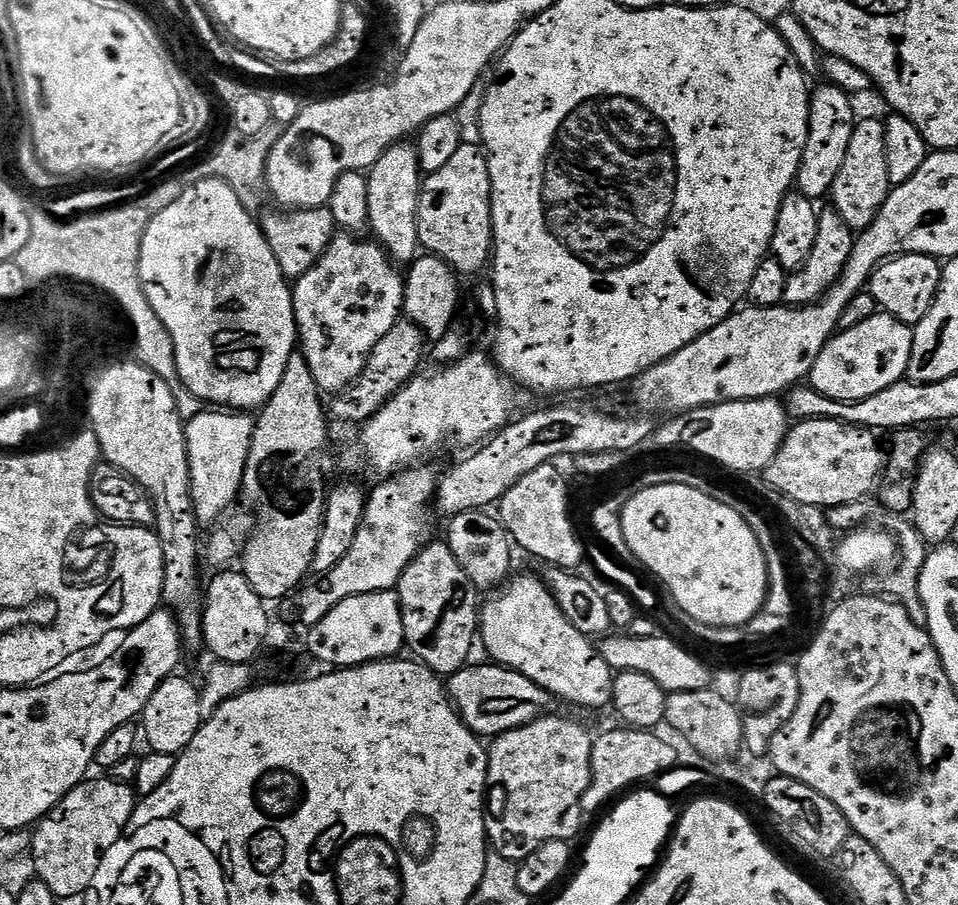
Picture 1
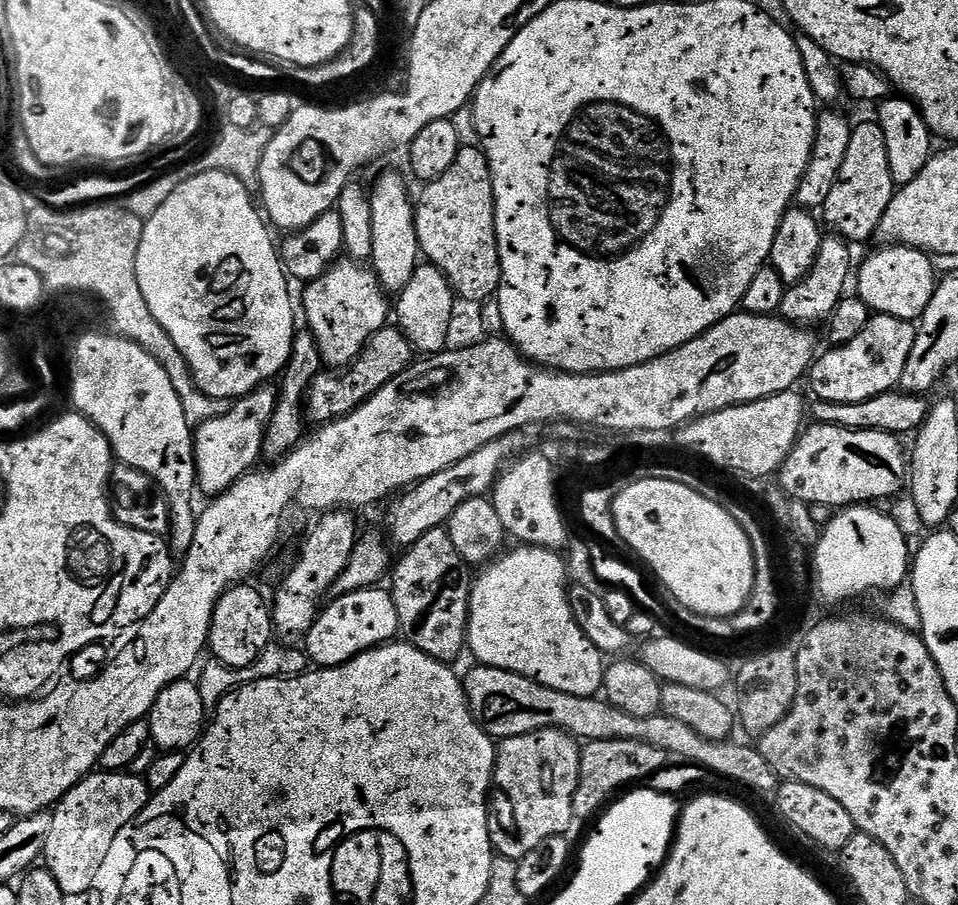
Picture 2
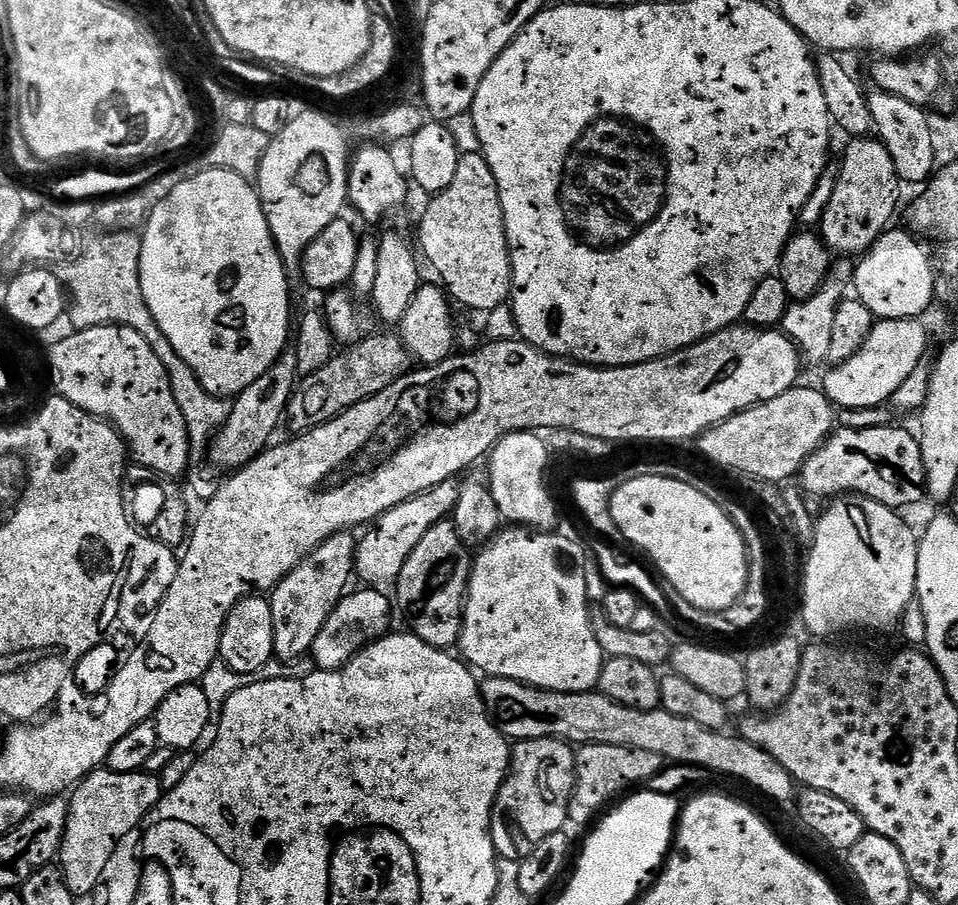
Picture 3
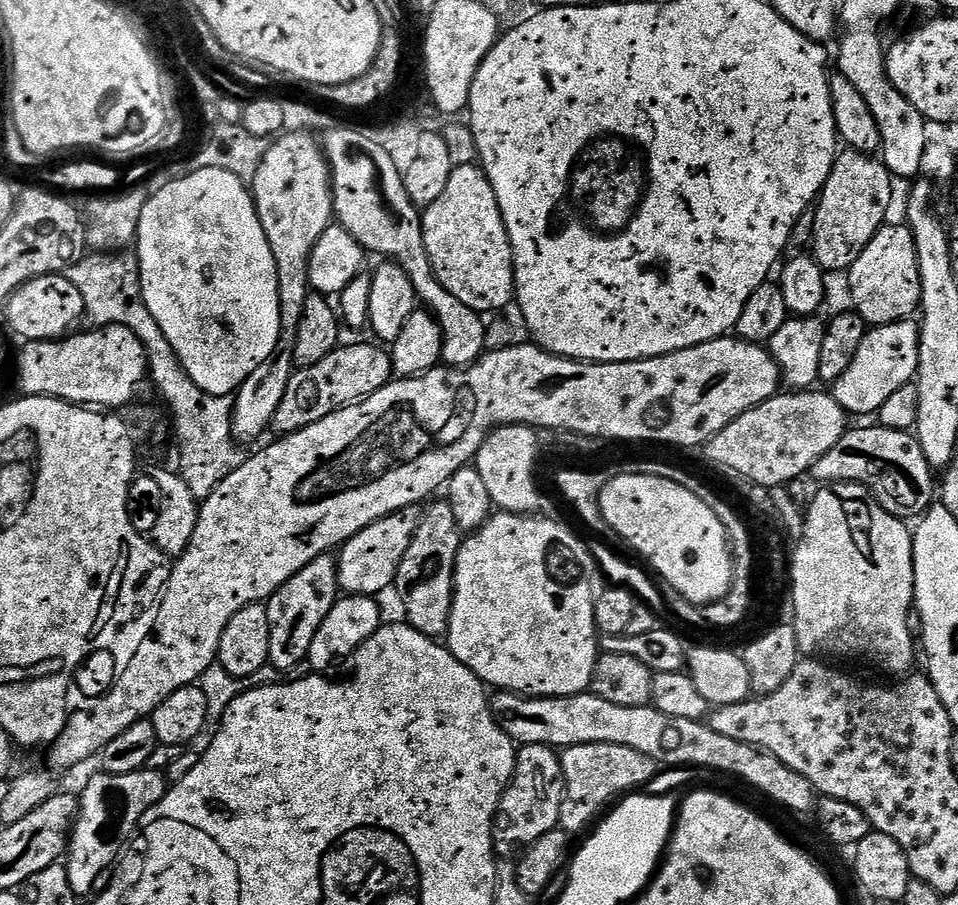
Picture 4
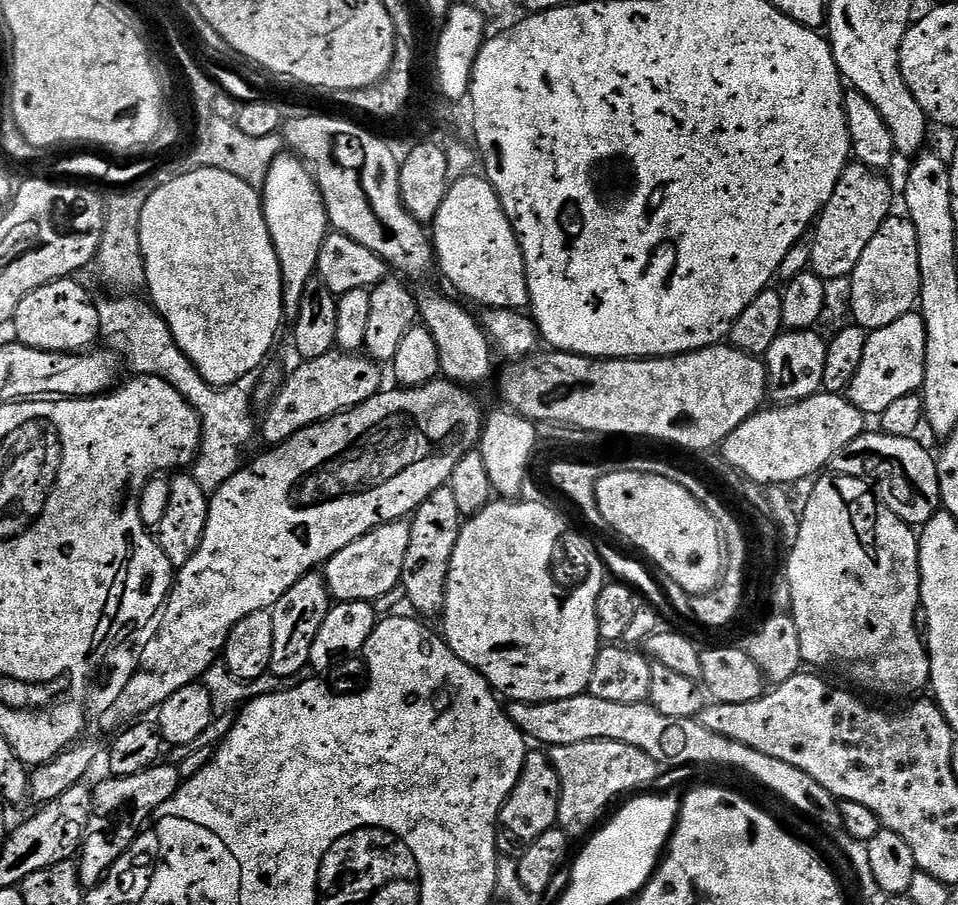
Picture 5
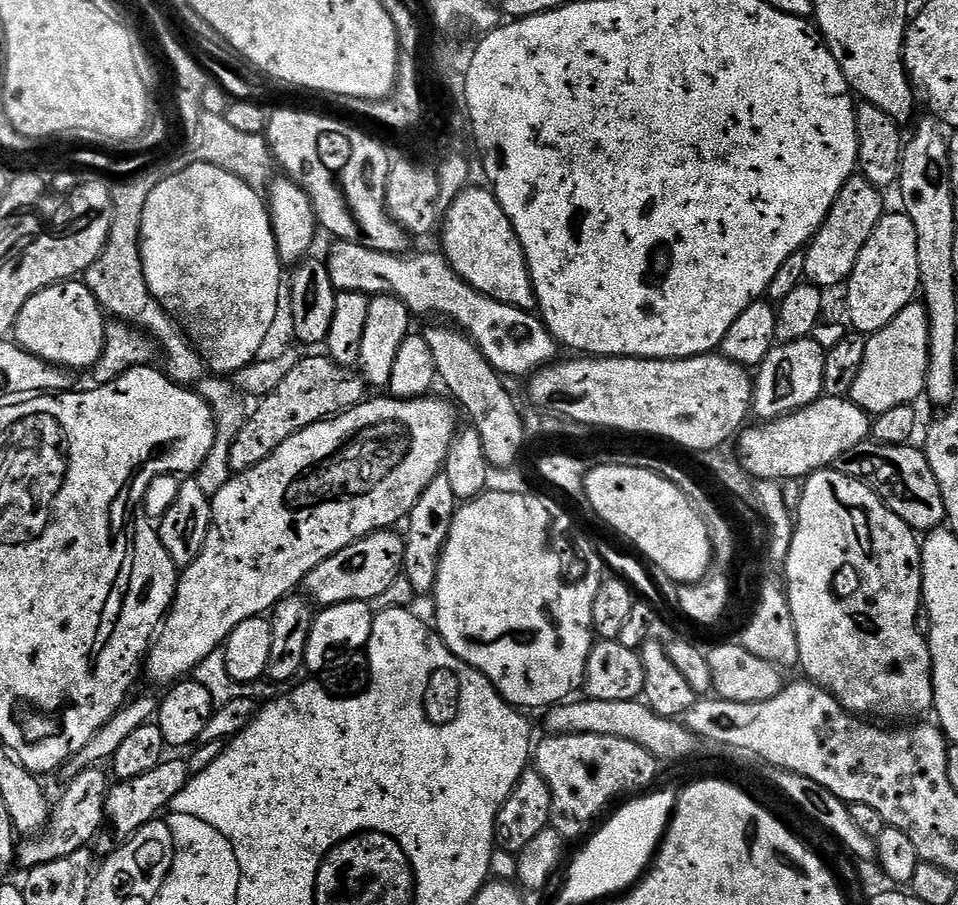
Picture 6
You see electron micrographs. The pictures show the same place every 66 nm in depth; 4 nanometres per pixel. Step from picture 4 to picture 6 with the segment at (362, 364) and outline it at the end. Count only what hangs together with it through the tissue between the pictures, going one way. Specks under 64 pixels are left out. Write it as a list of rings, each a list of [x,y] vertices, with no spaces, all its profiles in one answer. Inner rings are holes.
[[[327,354],[305,355],[277,388],[256,404],[257,408],[249,415],[238,438],[234,438],[234,446],[230,450],[233,473],[239,474],[258,466],[258,462],[270,458],[270,454],[274,454],[274,450],[278,450],[278,446],[282,446],[286,438],[298,434],[319,420],[331,420],[333,416],[361,403],[366,396],[364,388],[366,389],[366,381],[359,371],[343,368]]]

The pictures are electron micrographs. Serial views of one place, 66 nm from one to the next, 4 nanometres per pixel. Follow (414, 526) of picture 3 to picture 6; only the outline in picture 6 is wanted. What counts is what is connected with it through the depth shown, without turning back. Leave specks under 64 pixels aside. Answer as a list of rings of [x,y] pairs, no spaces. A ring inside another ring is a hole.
[[[377,530],[371,536],[355,540],[350,546],[338,550],[330,558],[326,558],[310,574],[302,585],[303,591],[317,605],[327,606],[338,602],[354,602],[376,599],[395,582],[404,567],[404,537],[396,530]]]

